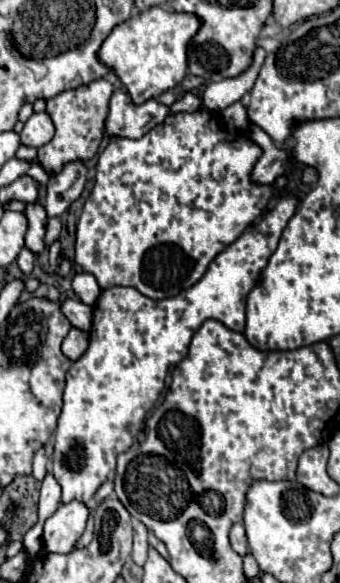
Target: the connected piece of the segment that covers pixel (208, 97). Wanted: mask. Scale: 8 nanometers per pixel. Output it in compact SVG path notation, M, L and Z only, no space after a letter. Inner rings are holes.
M258 47L254 51L254 61L250 65L250 69L246 69L242 75L238 77L232 77L232 79L222 79L218 83L210 83L204 93L202 93L202 105L208 109L208 111L224 111L228 105L240 101L254 85L256 77L258 77L258 71L264 63L264 49Z

